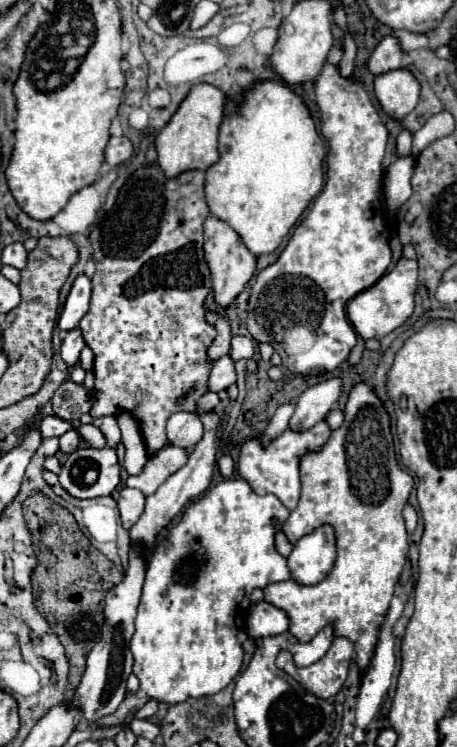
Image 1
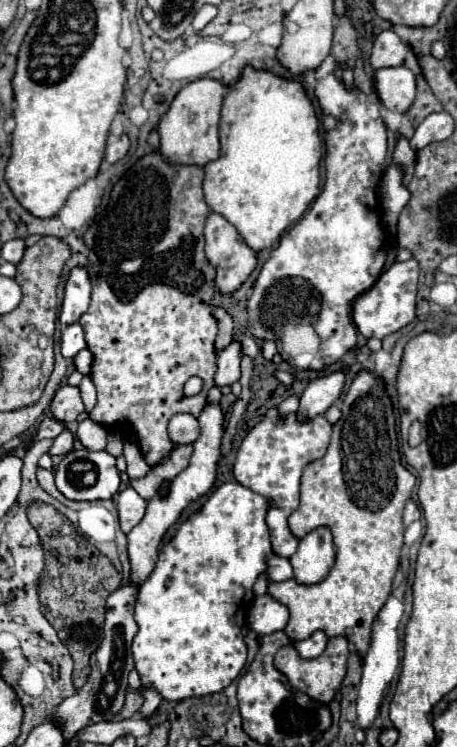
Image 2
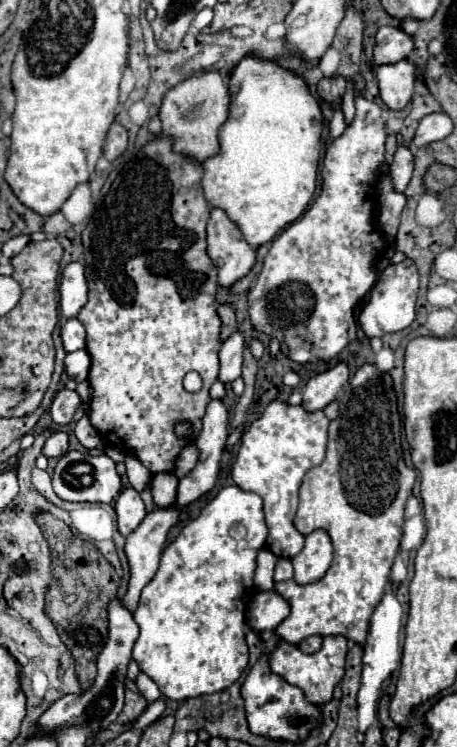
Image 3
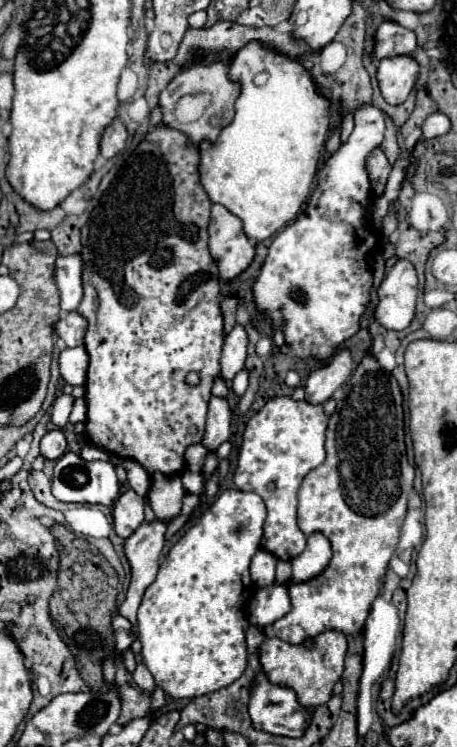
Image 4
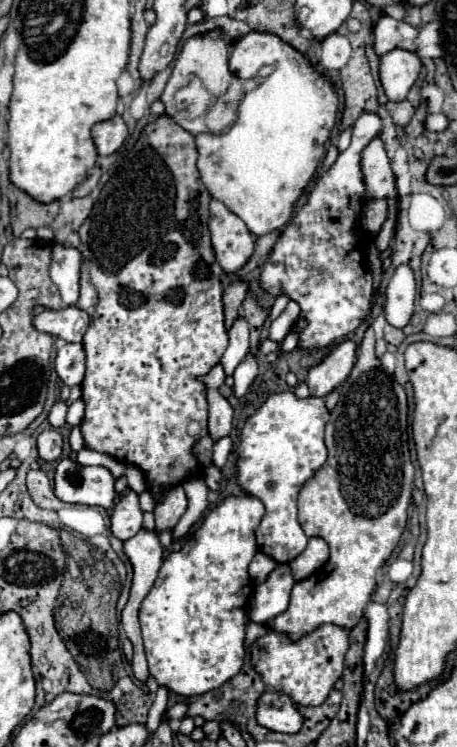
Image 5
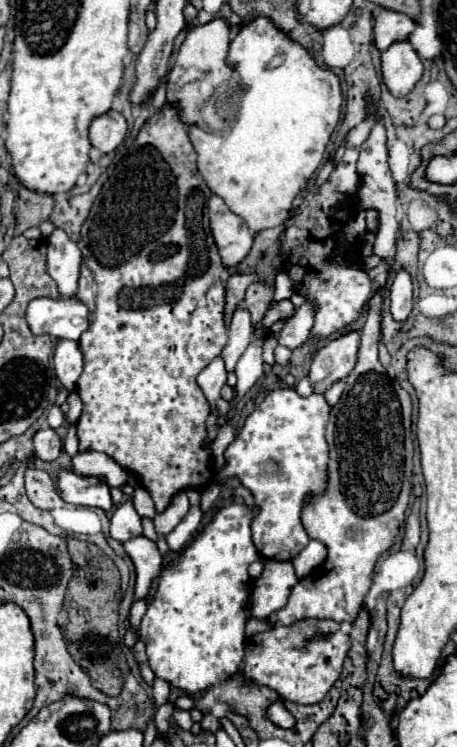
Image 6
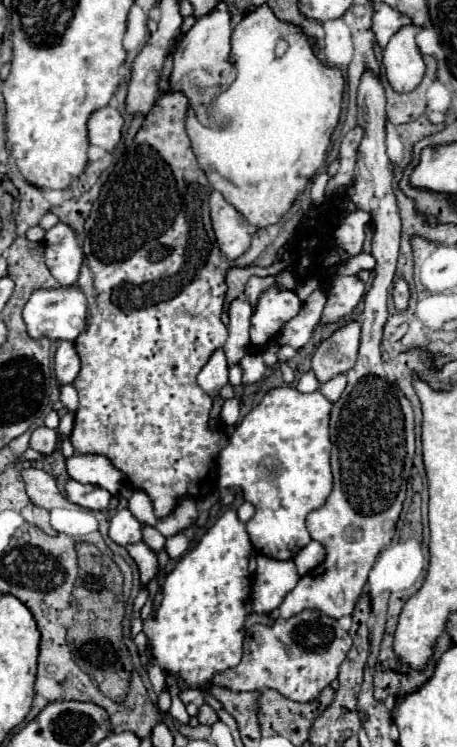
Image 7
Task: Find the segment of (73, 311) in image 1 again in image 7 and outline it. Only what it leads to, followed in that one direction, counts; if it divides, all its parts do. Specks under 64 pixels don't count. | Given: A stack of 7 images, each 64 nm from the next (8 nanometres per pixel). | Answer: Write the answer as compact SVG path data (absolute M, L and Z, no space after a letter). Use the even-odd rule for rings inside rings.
M58 222L54 228L46 232L44 244L46 244L46 266L50 268L52 276L62 286L76 284L84 260L76 232L68 224Z

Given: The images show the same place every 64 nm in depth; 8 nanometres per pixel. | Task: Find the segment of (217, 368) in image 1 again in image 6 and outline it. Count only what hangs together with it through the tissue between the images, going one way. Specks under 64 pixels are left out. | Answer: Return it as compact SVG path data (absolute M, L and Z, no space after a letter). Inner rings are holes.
M236 308L228 332L230 332L230 340L222 350L222 358L226 362L226 370L232 372L236 362L252 342L252 322L250 322L250 312L246 308Z

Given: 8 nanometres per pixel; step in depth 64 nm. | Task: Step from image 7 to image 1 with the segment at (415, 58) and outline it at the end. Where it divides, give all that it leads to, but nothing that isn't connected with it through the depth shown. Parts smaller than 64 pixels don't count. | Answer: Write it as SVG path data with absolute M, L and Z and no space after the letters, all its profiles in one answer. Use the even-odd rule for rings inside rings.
M398 68L394 72L376 76L374 92L384 114L388 114L390 118L404 118L418 104L420 84L410 70Z

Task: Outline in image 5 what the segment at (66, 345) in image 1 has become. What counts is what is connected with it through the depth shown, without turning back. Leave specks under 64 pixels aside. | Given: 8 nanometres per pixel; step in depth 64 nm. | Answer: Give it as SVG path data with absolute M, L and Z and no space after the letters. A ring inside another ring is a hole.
M38 304L32 310L32 324L36 330L60 336L66 342L80 342L90 324L90 316L78 306L54 310Z

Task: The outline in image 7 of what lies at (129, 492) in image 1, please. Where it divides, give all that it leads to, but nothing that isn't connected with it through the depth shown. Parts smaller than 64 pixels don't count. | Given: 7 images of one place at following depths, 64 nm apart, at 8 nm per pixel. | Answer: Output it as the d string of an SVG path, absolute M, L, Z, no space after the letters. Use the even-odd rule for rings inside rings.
M128 508L118 510L112 518L110 518L110 538L120 544L120 546L128 546L128 544L138 544L138 540L142 540L142 526L140 522L130 514Z

